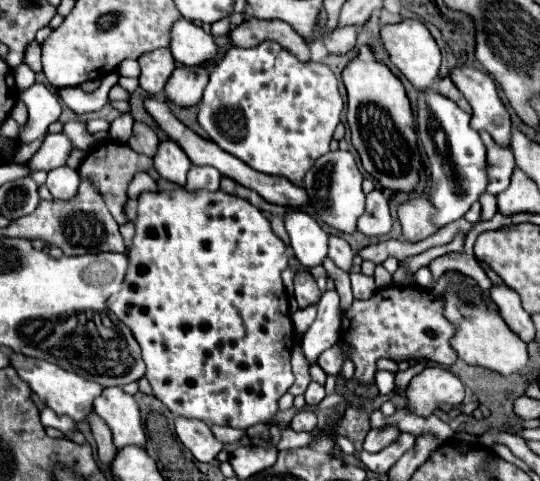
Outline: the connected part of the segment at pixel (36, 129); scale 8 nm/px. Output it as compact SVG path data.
M34 84L26 92L20 92L20 100L24 100L30 114L20 138L20 144L26 144L46 134L48 126L60 118L62 106L58 102L58 94L44 84Z

